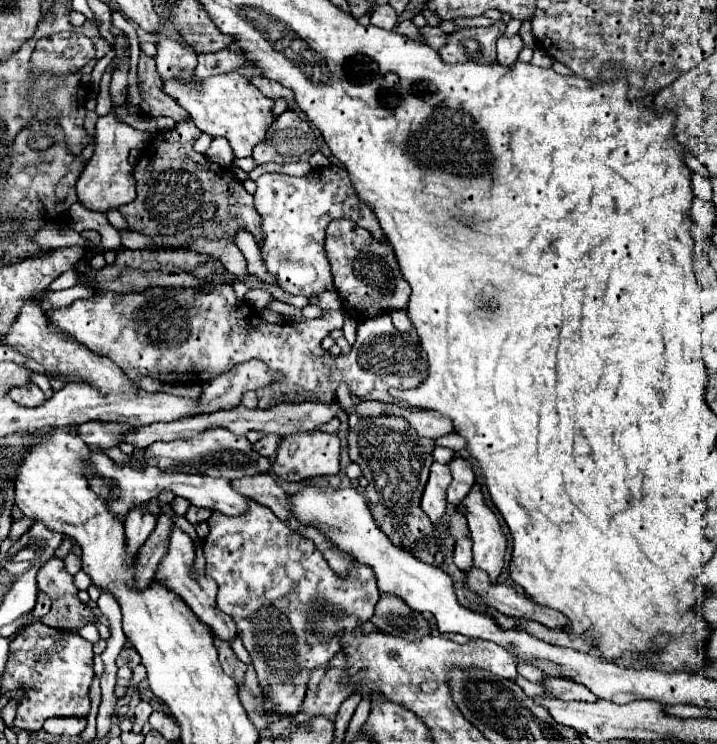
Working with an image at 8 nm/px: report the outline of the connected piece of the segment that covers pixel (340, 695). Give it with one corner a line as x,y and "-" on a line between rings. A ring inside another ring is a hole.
337,653
327,669
317,669
307,685
307,697
297,713
297,723
305,723
313,715
325,715
329,719
335,717
339,705
351,695
353,683
343,681
343,673
347,673
345,653

